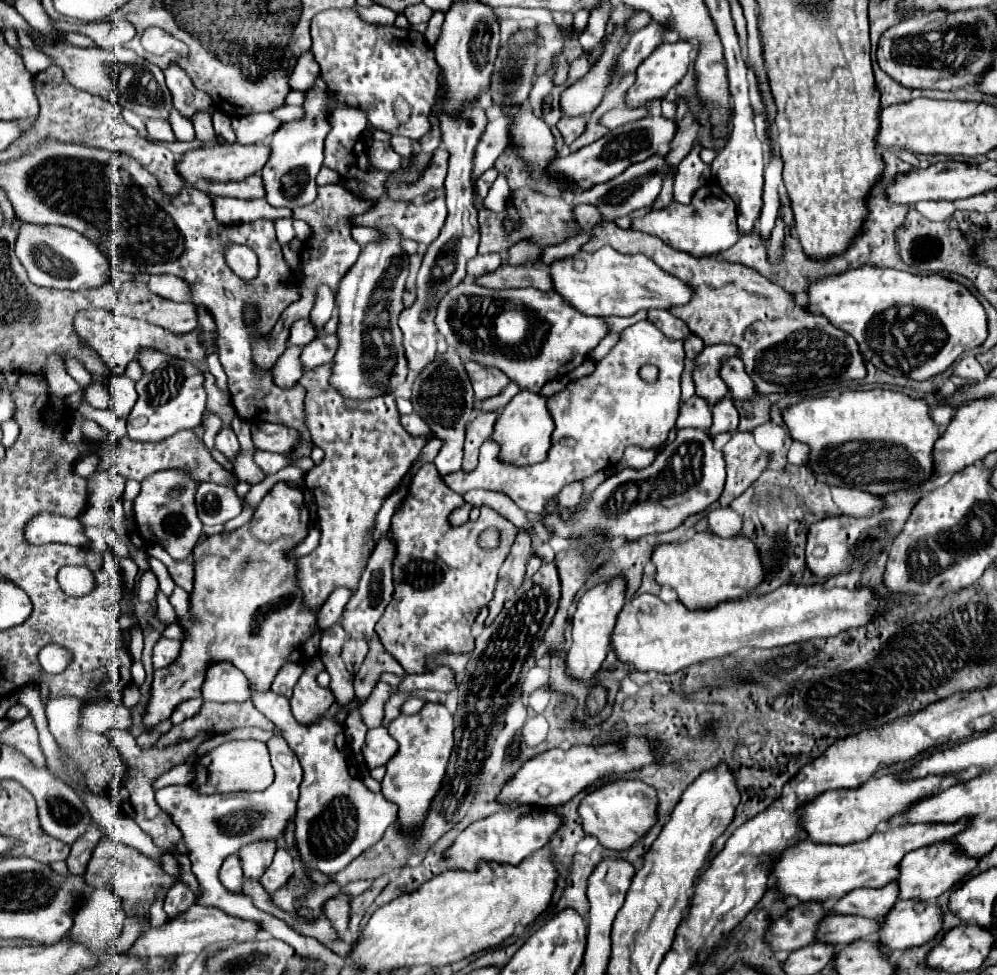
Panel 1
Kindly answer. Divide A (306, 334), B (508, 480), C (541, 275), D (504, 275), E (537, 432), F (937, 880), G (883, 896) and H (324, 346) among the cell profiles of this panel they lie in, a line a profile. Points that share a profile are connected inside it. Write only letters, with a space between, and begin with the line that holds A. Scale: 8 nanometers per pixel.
A
B
C D
E
F
G
H

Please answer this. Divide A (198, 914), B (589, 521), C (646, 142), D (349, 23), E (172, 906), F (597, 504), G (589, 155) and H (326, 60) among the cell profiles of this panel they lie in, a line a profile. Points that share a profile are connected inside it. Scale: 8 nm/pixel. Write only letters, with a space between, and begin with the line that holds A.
A
B F
C G
D H
E

